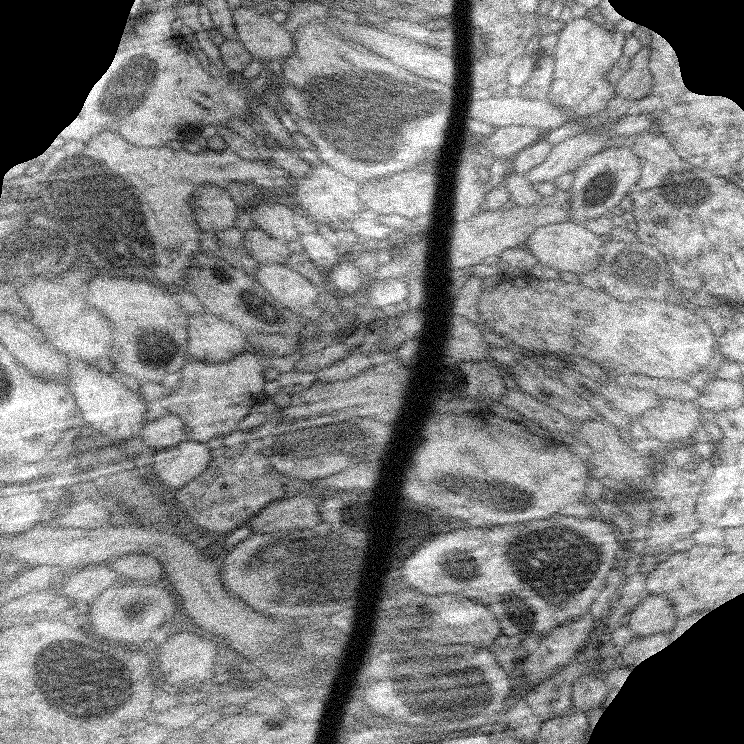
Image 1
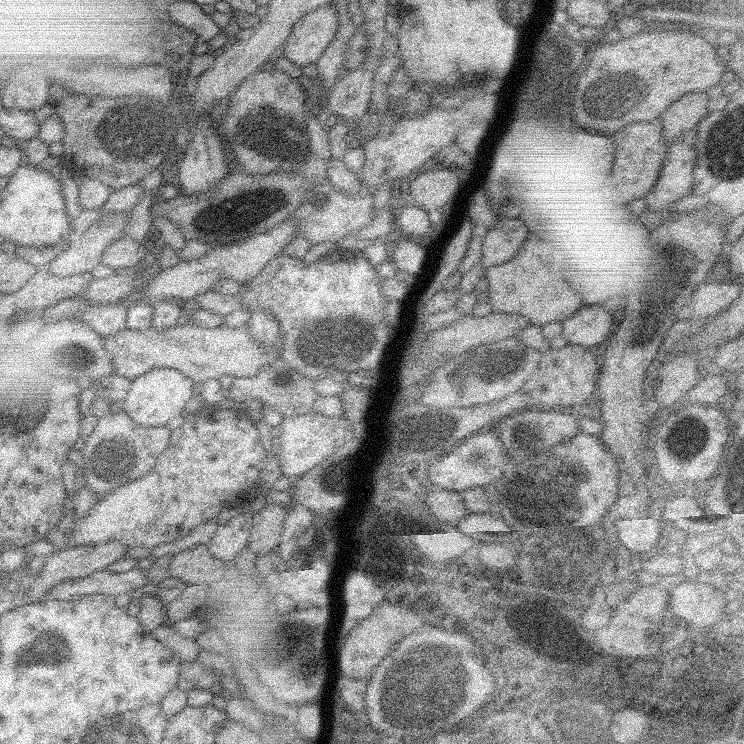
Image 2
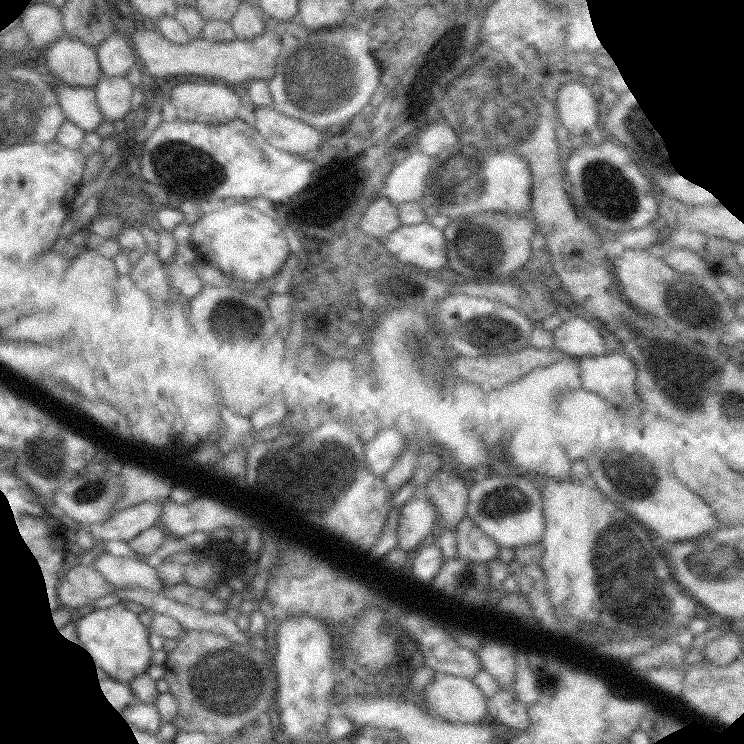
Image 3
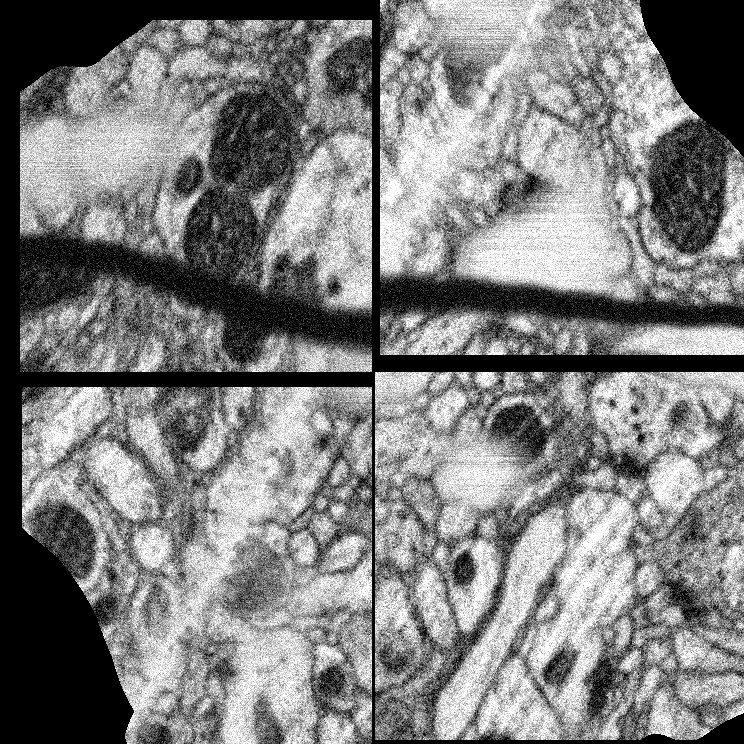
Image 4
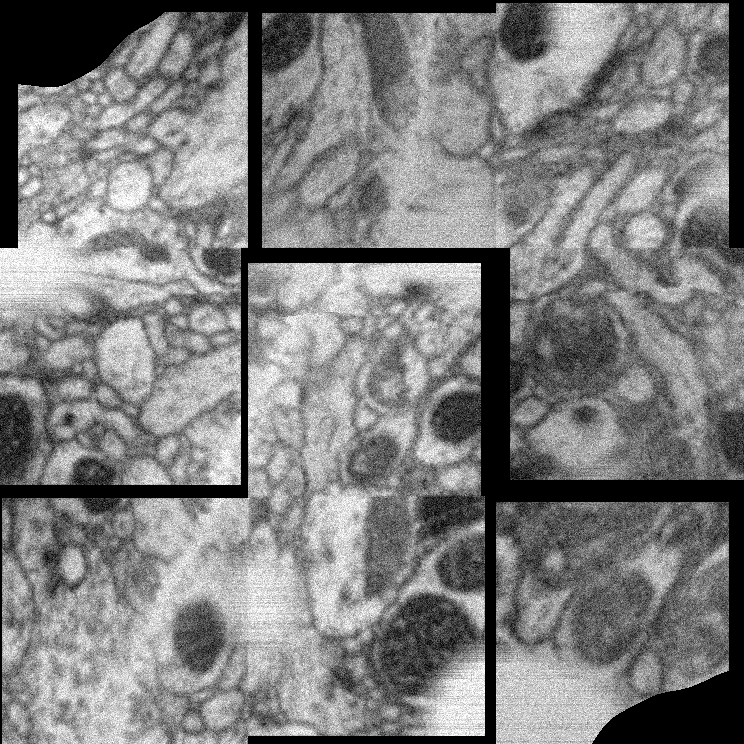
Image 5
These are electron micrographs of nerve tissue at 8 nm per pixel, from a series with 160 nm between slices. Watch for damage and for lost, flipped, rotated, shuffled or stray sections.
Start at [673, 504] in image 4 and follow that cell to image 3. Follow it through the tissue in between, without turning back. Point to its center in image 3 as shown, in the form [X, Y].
[455, 700]

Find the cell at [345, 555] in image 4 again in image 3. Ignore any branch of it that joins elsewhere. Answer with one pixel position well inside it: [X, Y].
[532, 450]

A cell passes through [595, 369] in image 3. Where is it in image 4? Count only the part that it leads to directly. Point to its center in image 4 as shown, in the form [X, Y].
[306, 550]

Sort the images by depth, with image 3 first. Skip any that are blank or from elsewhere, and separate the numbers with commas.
3, 2, 1, 5, 4

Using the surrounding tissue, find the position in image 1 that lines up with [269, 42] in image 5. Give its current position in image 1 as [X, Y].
[143, 73]

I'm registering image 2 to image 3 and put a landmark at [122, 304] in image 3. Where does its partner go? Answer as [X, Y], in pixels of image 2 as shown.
[231, 532]

